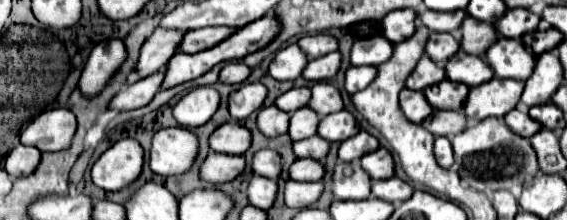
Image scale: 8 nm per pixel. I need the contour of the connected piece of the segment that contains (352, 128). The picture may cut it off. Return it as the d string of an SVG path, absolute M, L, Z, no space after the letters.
M339 111L339 113L331 113L327 117L323 117L319 121L319 127L317 127L317 135L327 139L327 141L345 141L349 139L349 135L355 135L359 131L359 125L355 121L355 117L347 111Z

